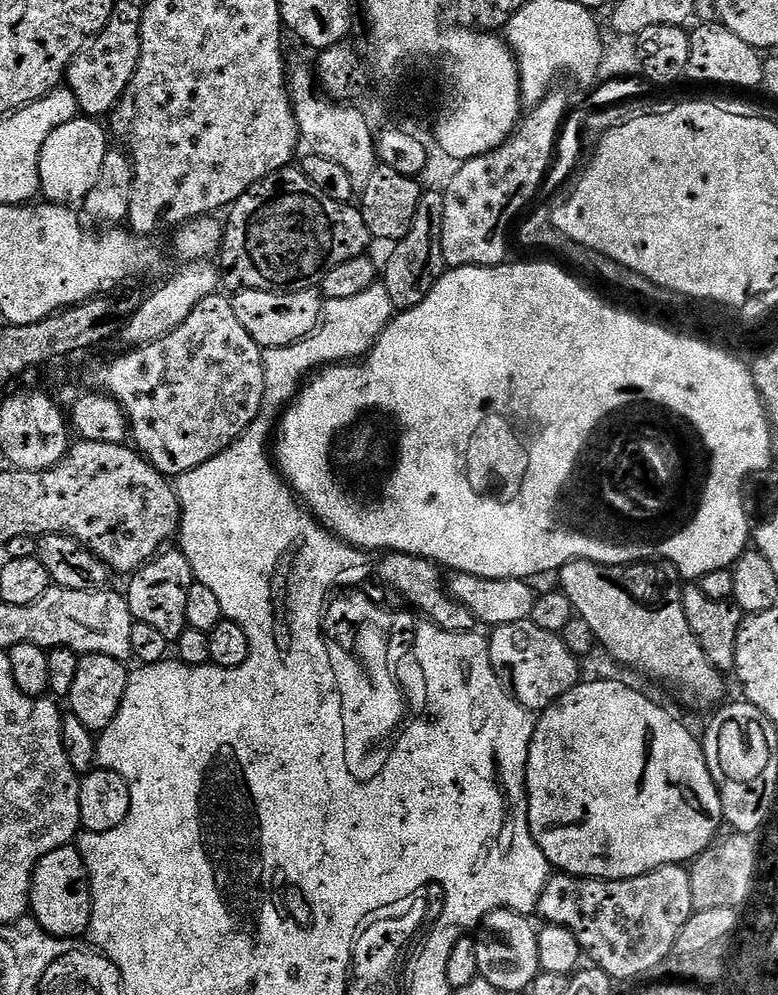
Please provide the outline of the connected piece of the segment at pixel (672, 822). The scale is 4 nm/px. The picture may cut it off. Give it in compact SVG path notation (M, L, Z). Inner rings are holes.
M588 680L578 682L568 692L563 692L547 708L535 717L536 729L531 729L526 744L528 761L524 764L524 788L528 791L528 809L524 816L528 819L528 832L533 844L537 844L553 869L569 876L582 876L589 880L625 880L649 872L663 864L684 864L696 859L697 854L706 850L716 832L716 819L722 816L722 797L716 791L716 783L704 765L704 750L696 740L664 708L659 708L652 700L647 700L640 692L635 692L620 680Z

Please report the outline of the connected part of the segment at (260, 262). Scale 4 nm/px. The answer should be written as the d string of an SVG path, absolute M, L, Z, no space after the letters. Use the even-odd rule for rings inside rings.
M273 174L254 181L227 209L228 225L224 228L224 236L222 232L222 243L218 248L219 267L228 271L228 280L237 284L237 289L253 288L263 292L288 290L299 285L296 284L299 280L308 280L312 275L315 277L323 273L329 261L350 260L363 249L360 247L366 241L366 233L355 207L343 208L343 203L323 200L308 190L303 179L284 175L288 174Z

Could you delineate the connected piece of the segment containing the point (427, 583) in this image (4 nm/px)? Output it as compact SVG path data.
M385 551L384 556L376 564L376 576L392 592L397 592L405 600L409 609L415 610L429 624L447 632L466 632L473 627L474 621L456 600L448 595L443 585L438 582L441 569L432 561L406 554L405 552Z

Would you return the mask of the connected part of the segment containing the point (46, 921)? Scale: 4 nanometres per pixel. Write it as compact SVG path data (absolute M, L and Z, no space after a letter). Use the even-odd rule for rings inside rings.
M53 847L36 861L28 885L28 906L31 919L51 936L72 938L82 928L82 909L86 904L86 877L83 860L75 847Z

